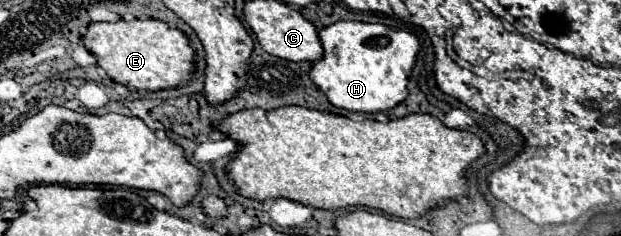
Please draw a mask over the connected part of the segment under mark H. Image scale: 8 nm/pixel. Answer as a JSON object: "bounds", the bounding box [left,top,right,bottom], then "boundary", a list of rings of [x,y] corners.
{"bounds":[309,22,421,112],"boundary":[[[335,22],[319,32],[321,44],[323,44],[323,58],[317,60],[309,72],[309,78],[325,92],[329,102],[337,108],[349,110],[349,112],[387,112],[401,104],[407,96],[407,84],[409,76],[415,68],[417,54],[421,50],[419,38],[413,32],[407,30],[395,30],[385,24],[367,24],[367,22]]]}

